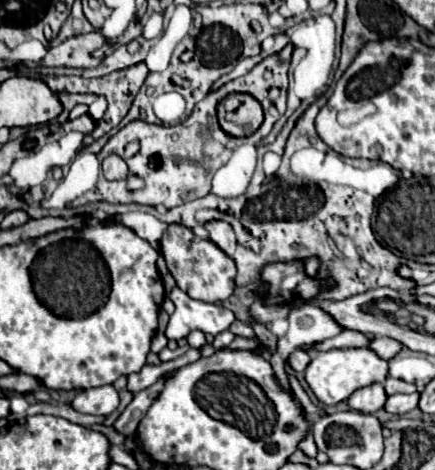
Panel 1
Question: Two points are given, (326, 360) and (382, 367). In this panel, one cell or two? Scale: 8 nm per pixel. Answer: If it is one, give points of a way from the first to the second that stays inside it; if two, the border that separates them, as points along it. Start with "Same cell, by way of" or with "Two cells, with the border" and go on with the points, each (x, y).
Same cell, by way of (354, 366)

